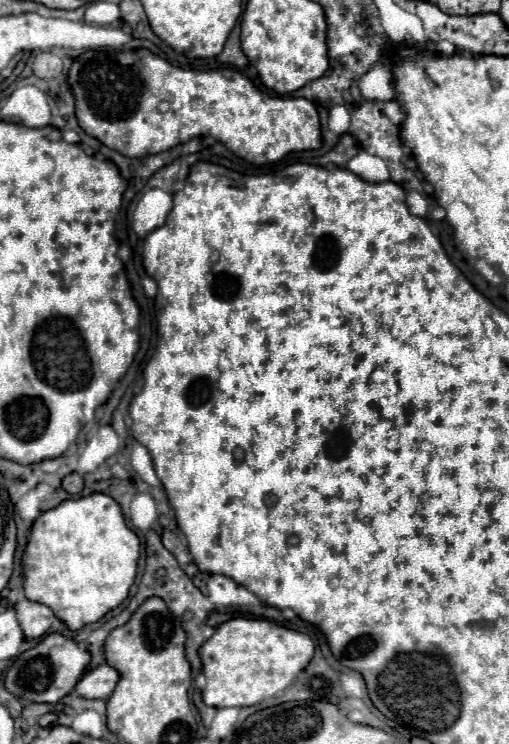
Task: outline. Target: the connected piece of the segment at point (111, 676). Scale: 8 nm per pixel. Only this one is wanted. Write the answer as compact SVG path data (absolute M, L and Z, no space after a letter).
M102 663L92 671L86 671L84 677L76 683L74 691L84 699L106 699L118 683L118 671Z

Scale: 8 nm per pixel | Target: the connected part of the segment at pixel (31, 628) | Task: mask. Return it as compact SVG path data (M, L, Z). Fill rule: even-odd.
M20 599L14 605L14 611L16 611L16 619L18 619L26 639L44 637L48 633L50 623L54 621L54 613L46 605L34 603L28 599Z

